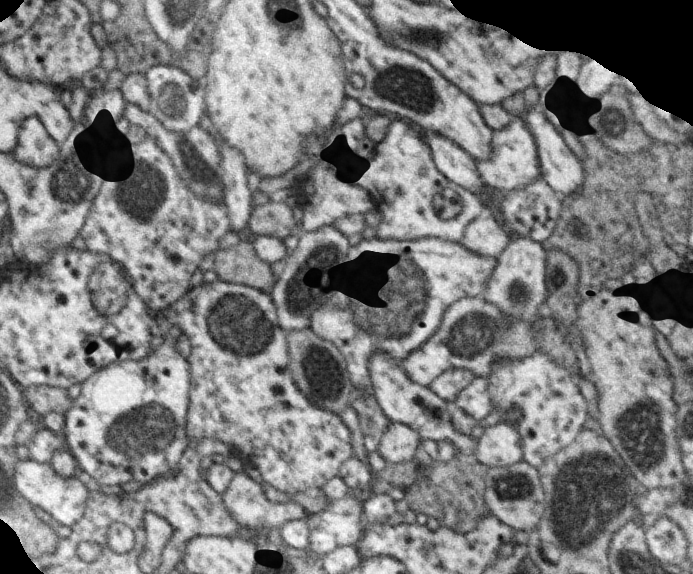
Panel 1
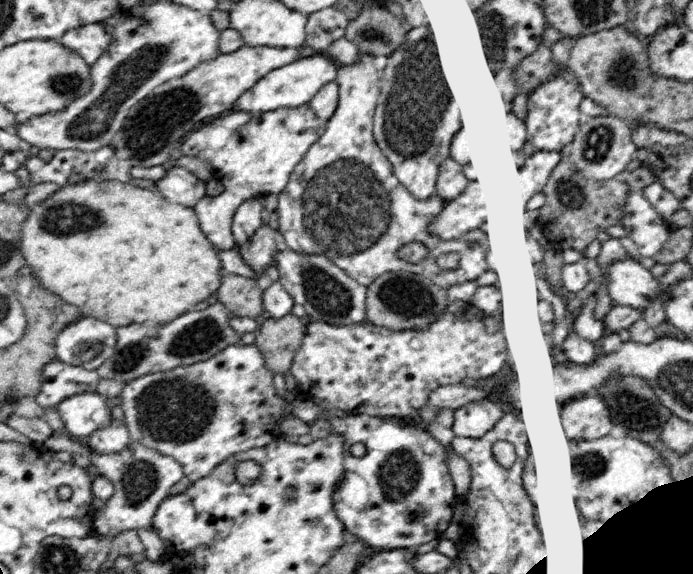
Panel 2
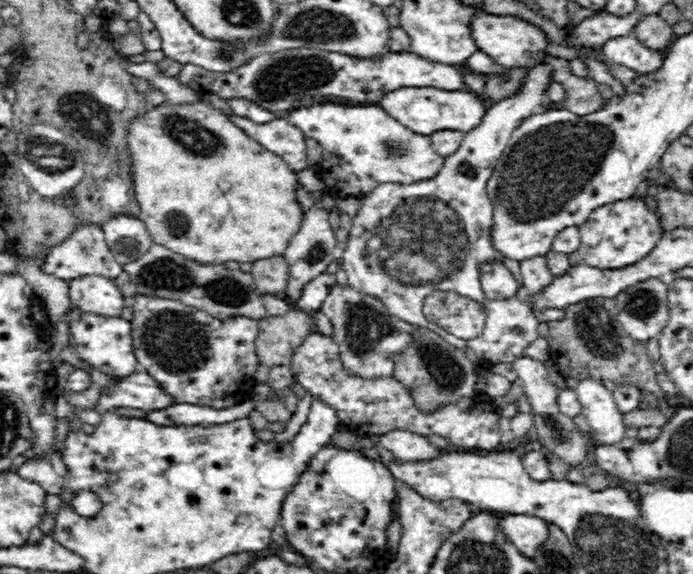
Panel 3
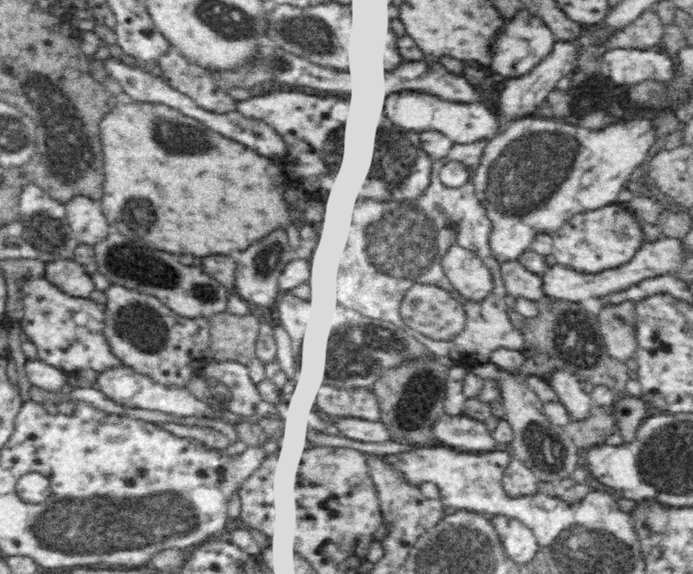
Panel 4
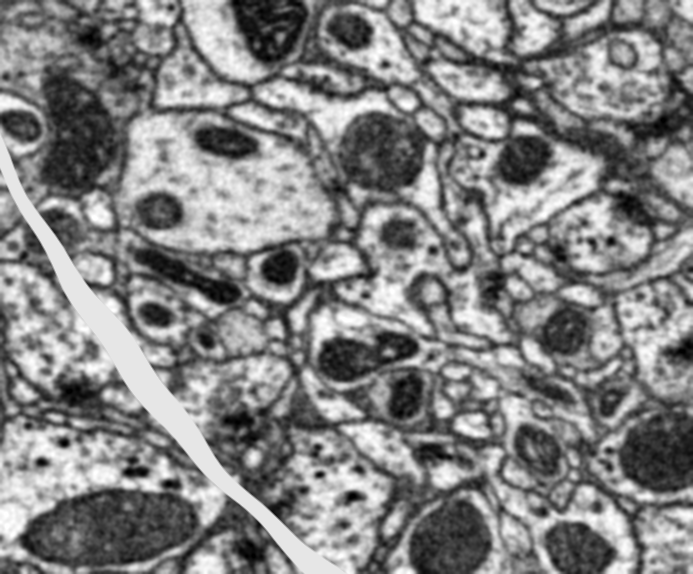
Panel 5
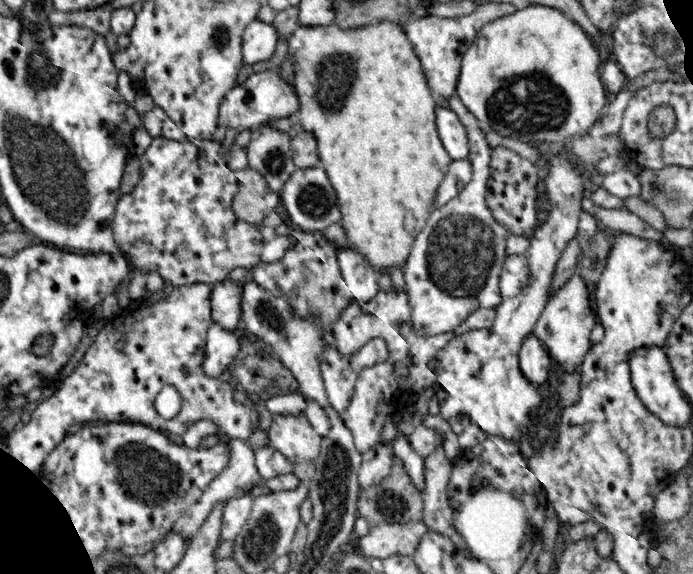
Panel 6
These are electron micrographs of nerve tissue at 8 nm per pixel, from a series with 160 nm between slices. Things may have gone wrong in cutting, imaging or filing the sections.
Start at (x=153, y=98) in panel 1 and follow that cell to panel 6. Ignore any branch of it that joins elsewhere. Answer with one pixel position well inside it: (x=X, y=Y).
(x=315, y=11)

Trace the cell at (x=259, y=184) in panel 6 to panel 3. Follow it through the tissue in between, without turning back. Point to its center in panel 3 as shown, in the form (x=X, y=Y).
(x=278, y=338)

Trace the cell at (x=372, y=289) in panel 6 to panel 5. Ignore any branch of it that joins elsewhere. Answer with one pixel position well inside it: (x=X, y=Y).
(x=338, y=261)

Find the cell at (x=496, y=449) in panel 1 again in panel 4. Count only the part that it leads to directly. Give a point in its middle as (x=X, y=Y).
(x=603, y=239)

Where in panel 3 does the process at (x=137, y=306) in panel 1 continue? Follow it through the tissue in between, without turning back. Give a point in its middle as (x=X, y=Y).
(x=179, y=498)

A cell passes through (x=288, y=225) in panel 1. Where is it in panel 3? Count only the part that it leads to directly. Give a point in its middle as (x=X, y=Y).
(x=271, y=277)

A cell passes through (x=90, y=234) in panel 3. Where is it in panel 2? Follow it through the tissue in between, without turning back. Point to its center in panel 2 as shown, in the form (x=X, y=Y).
(x=60, y=381)

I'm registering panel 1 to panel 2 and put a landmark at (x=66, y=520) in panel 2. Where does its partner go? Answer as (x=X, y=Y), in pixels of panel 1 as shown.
(x=4, y=126)

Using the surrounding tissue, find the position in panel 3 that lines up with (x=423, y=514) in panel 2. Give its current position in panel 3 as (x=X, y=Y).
(x=341, y=549)

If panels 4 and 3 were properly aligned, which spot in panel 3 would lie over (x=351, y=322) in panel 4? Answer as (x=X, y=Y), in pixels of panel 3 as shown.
(x=371, y=322)

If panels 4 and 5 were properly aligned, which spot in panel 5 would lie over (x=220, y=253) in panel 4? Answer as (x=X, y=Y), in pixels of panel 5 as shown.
(x=238, y=251)

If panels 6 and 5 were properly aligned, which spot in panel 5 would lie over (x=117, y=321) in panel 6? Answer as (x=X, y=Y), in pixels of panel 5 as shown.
(x=288, y=510)

